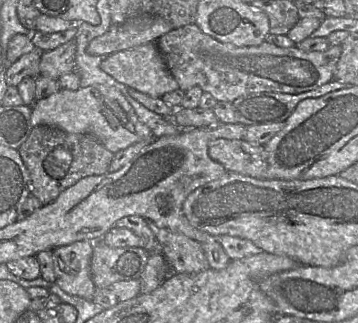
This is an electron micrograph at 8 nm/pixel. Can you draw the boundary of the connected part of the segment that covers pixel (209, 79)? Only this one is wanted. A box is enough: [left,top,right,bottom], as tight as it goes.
[156,23,342,103]

